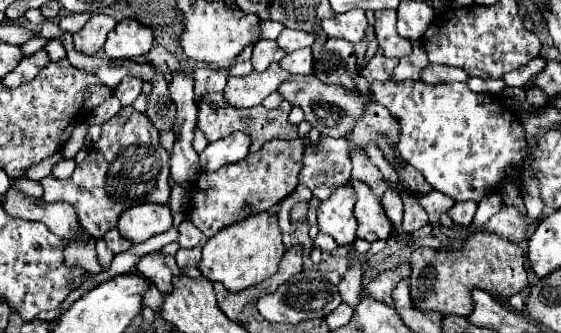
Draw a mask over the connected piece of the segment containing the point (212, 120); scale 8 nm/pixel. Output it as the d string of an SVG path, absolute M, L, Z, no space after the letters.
M215 93L215 97L203 97L205 101L199 103L199 123L197 127L205 133L205 137L209 141L217 141L223 139L235 131L245 131L251 135L251 151L259 149L263 143L271 141L271 139L295 139L297 137L297 125L289 123L289 111L291 105L287 105L287 101L283 101L277 109L265 109L265 107L251 107L251 109L235 109L231 105L227 105L225 97L221 93Z

